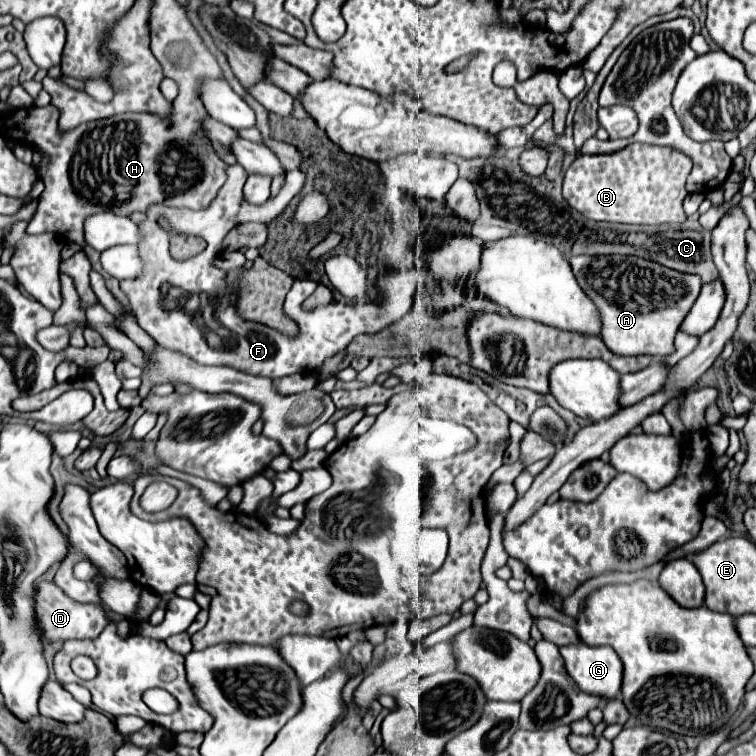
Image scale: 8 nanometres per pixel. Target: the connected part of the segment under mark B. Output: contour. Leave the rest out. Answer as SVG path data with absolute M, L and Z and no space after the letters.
M628 144L612 154L580 154L564 176L564 200L582 216L596 222L620 222L620 224L680 224L686 220L682 202L686 198L686 176L692 170L692 160L682 152L662 146Z

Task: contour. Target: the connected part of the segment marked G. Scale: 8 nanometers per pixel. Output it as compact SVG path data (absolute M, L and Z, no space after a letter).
M584 642L560 648L566 672L582 692L612 700L620 694L622 664L610 646L586 646Z

